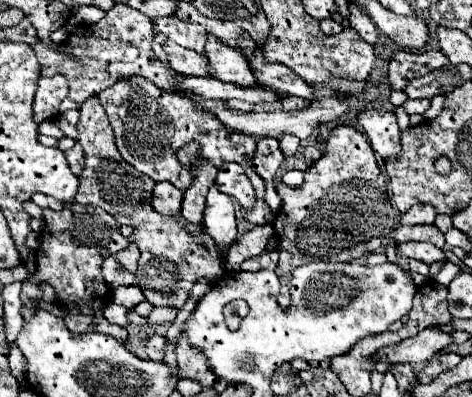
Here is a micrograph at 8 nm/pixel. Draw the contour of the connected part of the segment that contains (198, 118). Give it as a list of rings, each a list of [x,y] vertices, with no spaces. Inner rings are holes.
[[[140,76],[116,82],[98,96],[116,134],[116,146],[122,158],[136,170],[150,176],[155,183],[170,182],[184,192],[192,184],[192,170],[180,164],[176,154],[186,146],[186,142],[196,140],[200,142],[200,162],[212,162],[216,168],[226,162],[236,162],[244,168],[244,174],[252,182],[256,194],[254,208],[242,214],[244,220],[248,220],[250,224],[268,224],[274,220],[272,210],[264,202],[264,180],[254,176],[252,170],[252,156],[256,150],[256,140],[252,136],[236,134],[234,130],[228,132],[210,112],[206,114],[202,110],[196,110],[188,98],[164,92]]]

